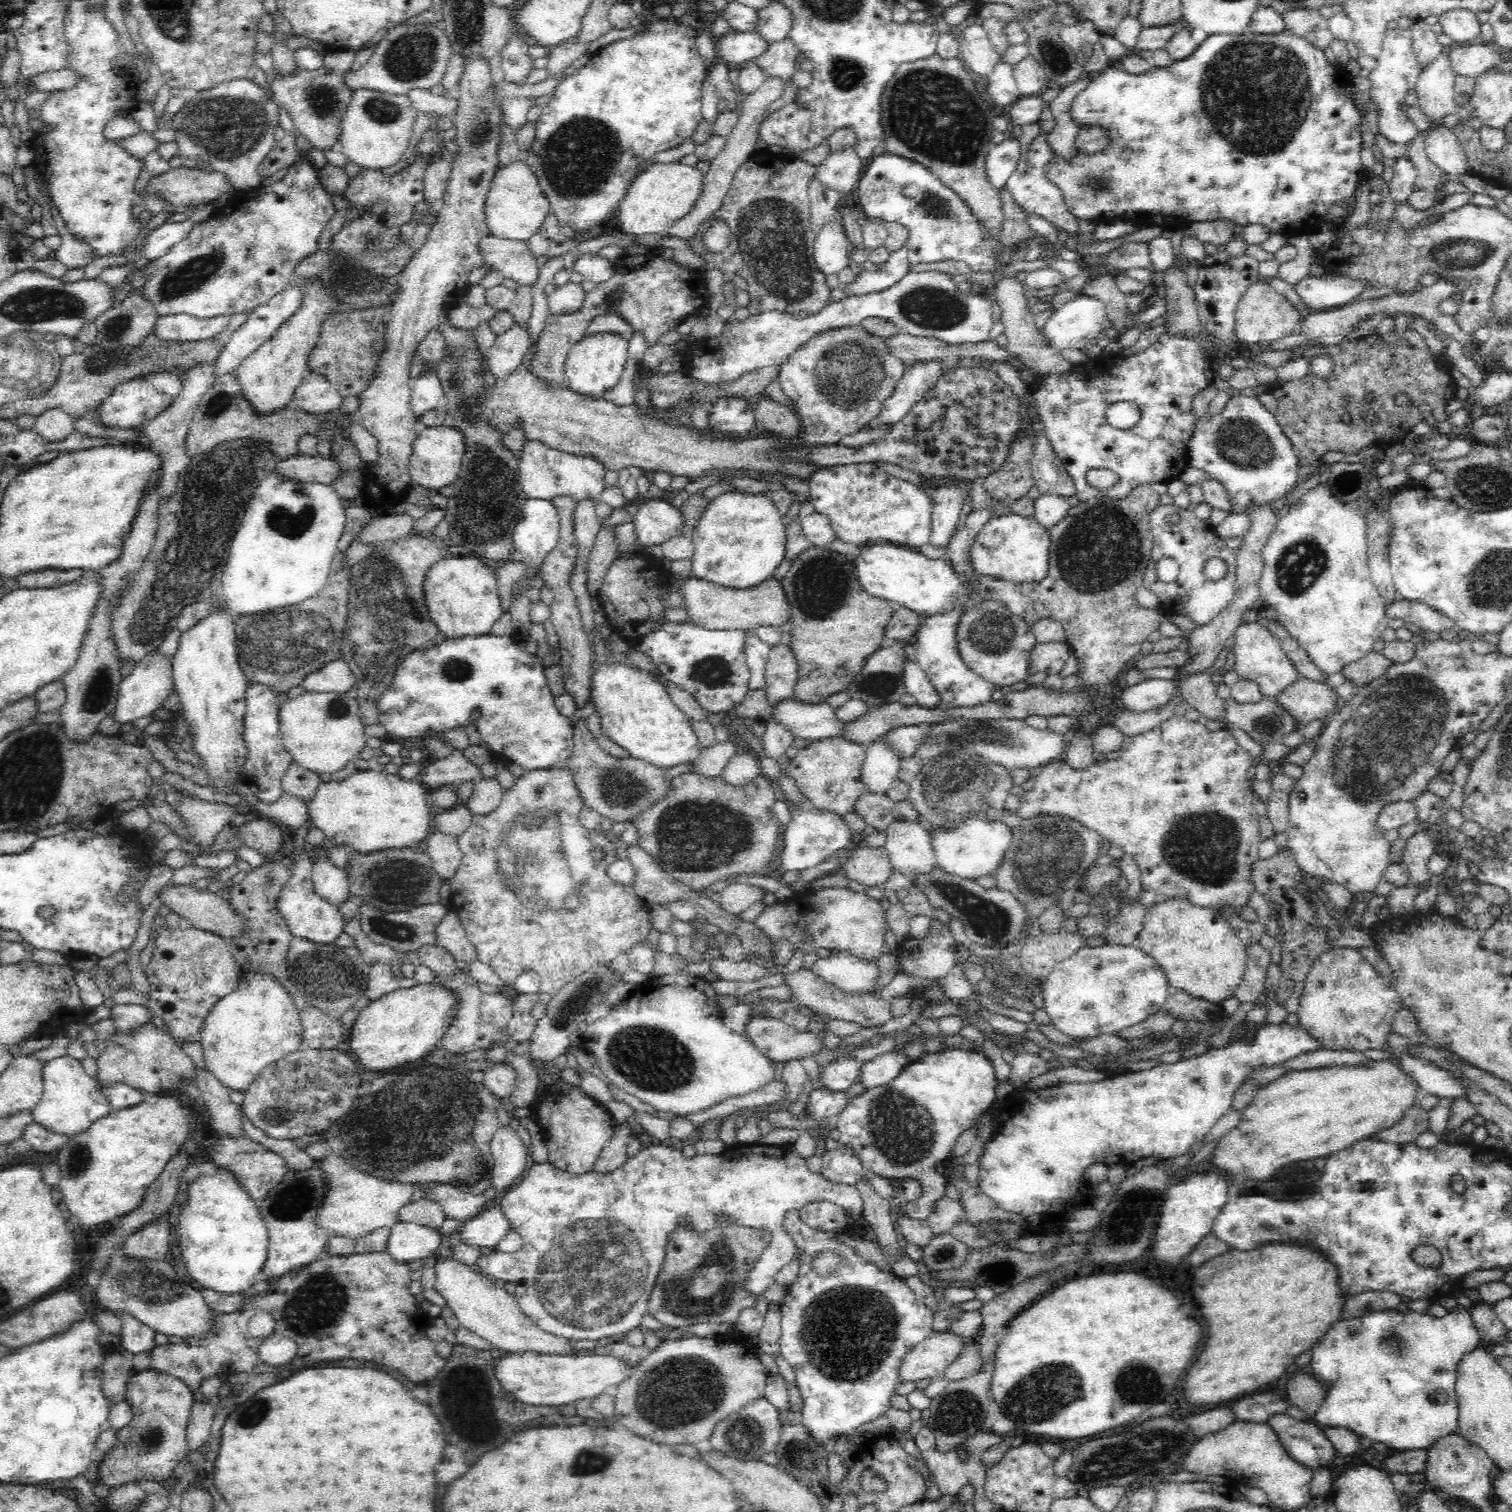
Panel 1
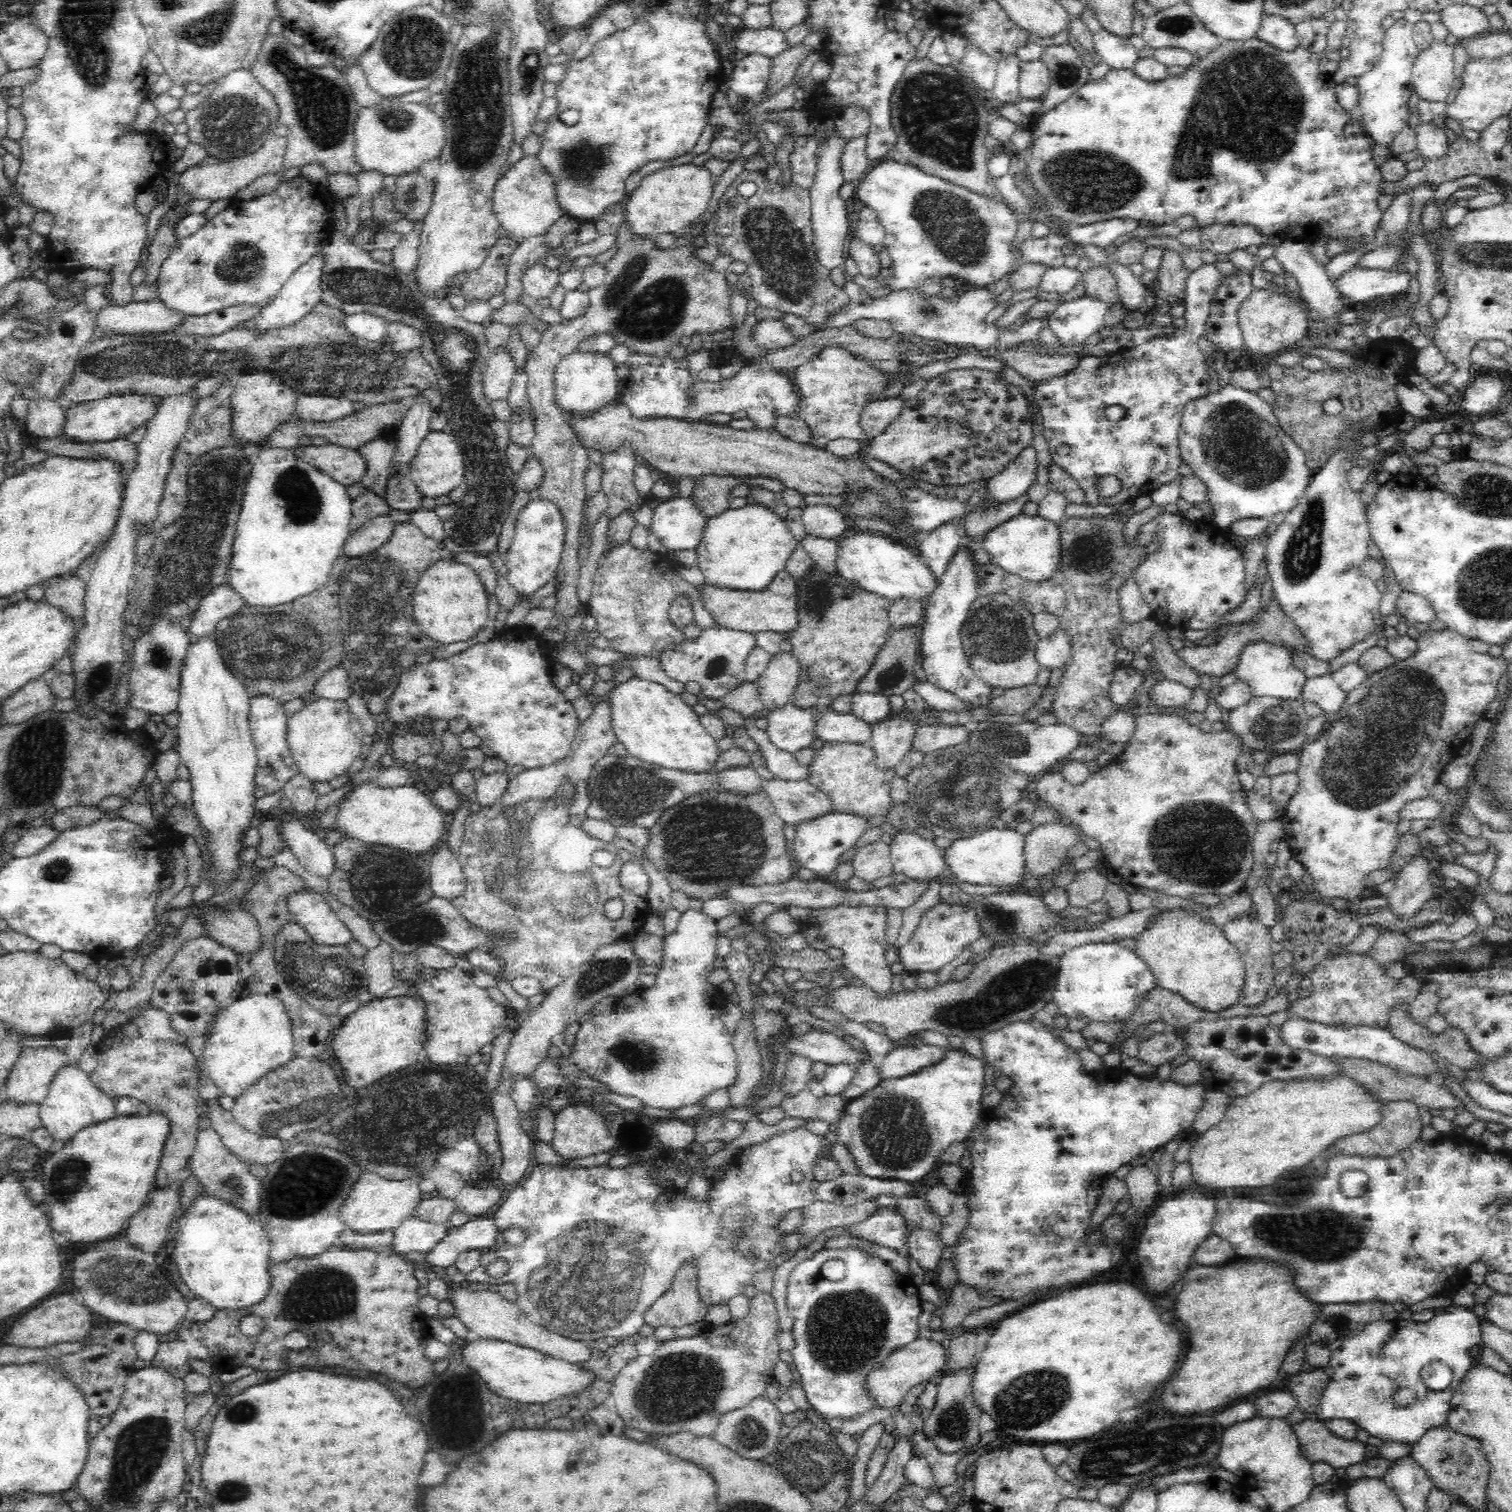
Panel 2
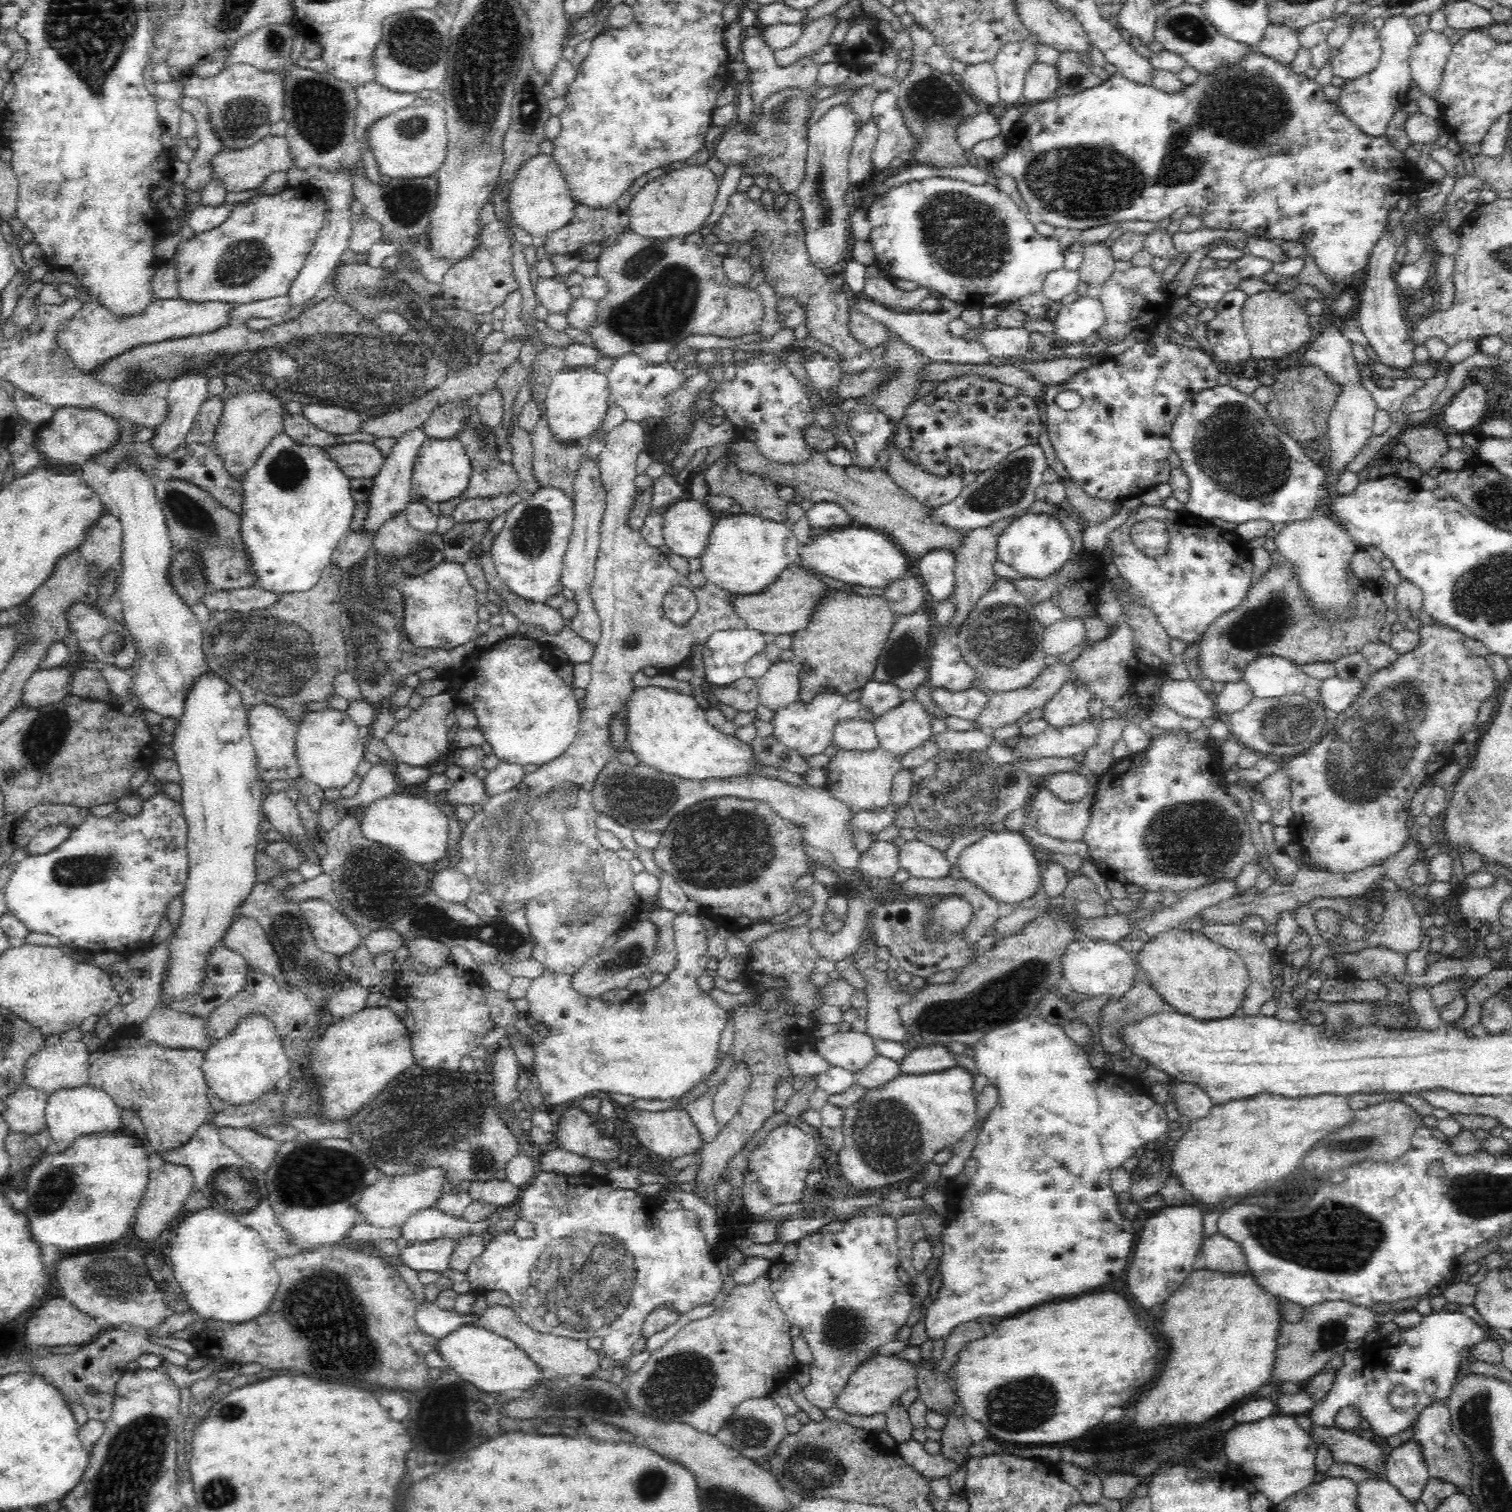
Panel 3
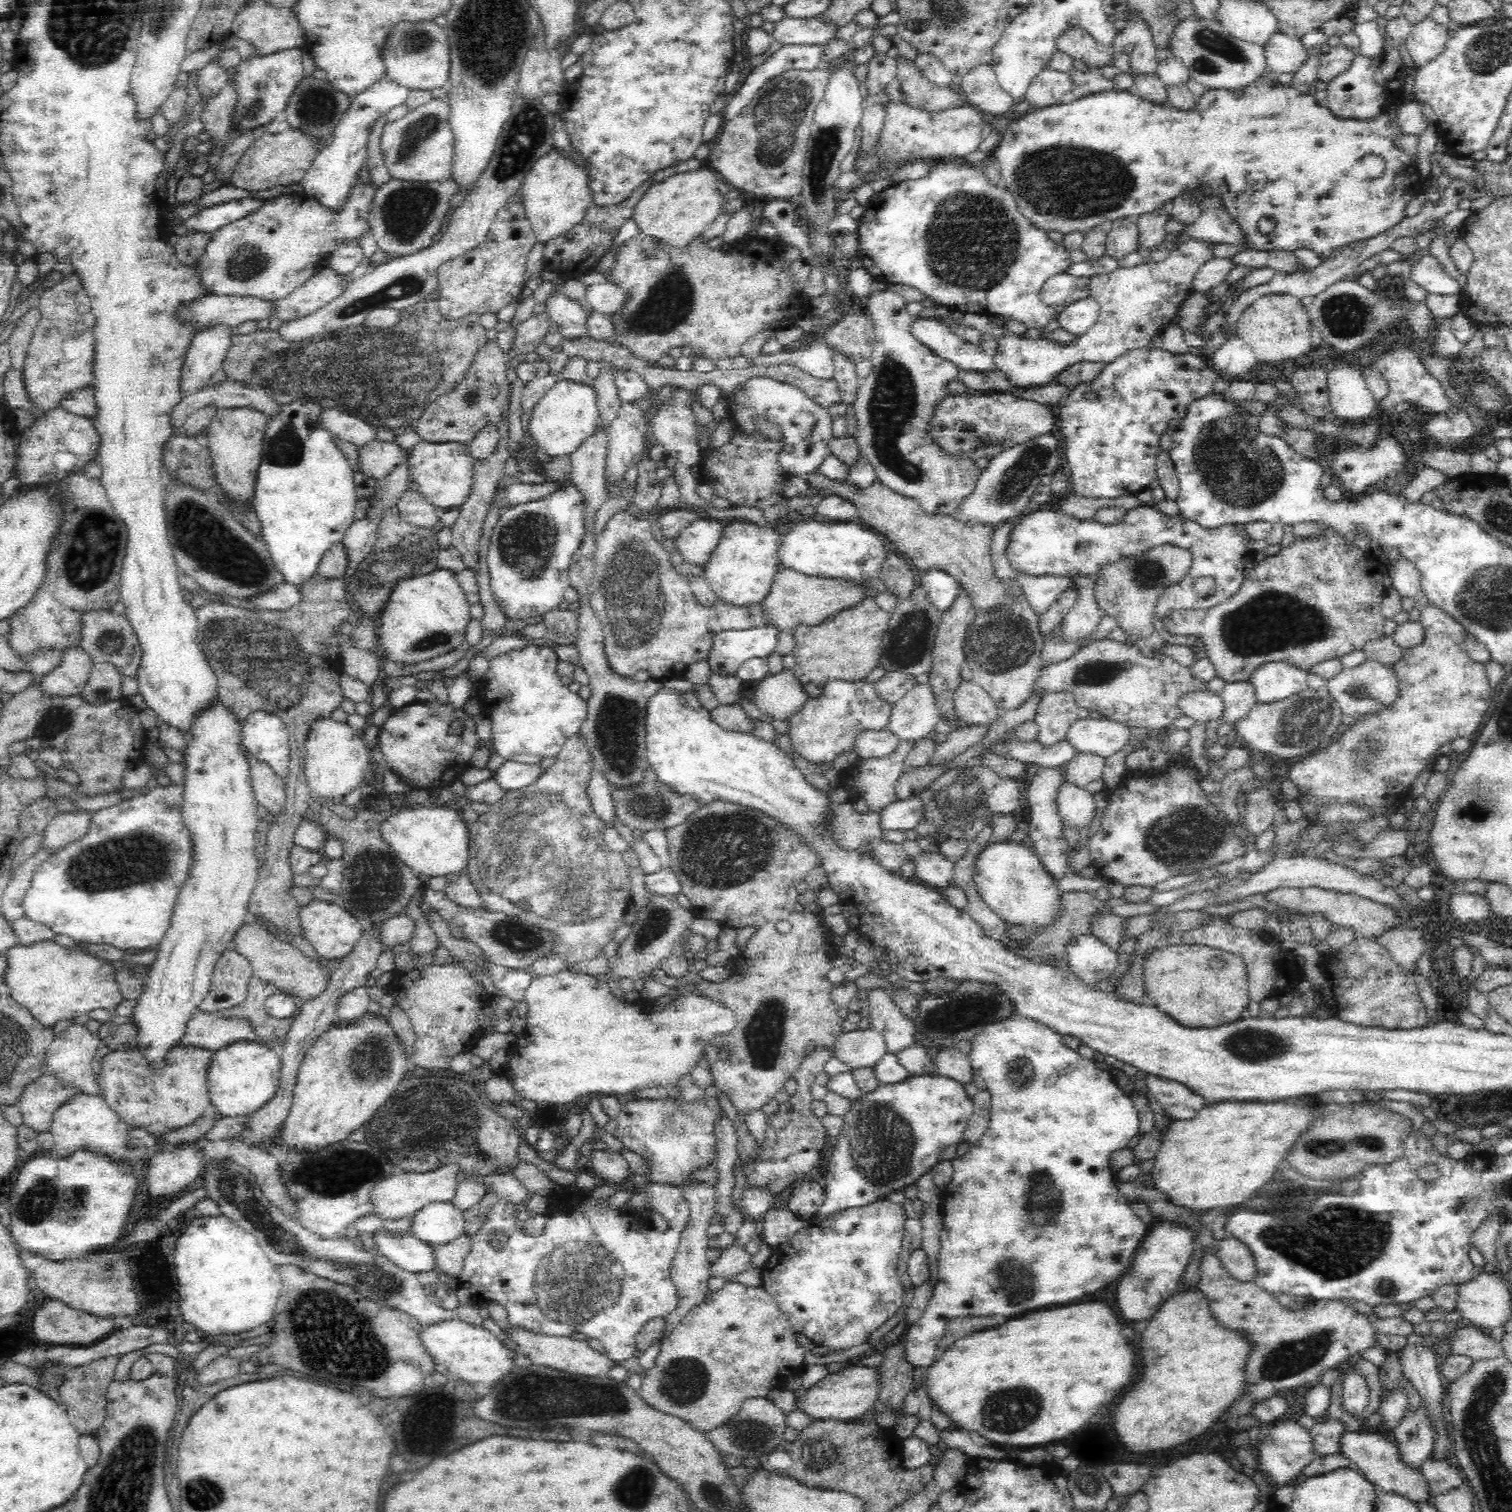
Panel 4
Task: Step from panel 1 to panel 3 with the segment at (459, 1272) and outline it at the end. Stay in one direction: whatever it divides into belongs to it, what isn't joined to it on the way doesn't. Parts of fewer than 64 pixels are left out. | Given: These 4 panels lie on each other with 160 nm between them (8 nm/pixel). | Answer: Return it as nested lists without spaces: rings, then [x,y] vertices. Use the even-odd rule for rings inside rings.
[[[504,1305],[489,1306],[481,1315],[478,1315],[478,1324],[486,1327],[496,1334],[514,1342],[514,1344],[544,1373],[548,1375],[570,1376],[570,1374],[580,1374],[580,1376],[591,1376],[600,1369],[598,1355],[594,1349],[588,1346],[585,1339],[571,1339],[561,1336],[554,1336],[538,1332],[522,1322],[522,1319],[511,1309]]]

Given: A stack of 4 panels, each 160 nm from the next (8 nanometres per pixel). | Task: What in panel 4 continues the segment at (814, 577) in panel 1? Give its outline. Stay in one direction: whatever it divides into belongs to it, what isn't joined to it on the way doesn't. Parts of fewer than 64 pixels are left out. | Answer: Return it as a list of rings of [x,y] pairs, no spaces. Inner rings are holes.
[[[874,597],[864,598],[858,606],[846,608],[830,616],[820,626],[798,625],[792,630],[795,638],[793,656],[796,679],[810,698],[822,694],[826,682],[834,679],[864,680],[879,666],[882,637],[891,619],[891,613],[878,607]]]

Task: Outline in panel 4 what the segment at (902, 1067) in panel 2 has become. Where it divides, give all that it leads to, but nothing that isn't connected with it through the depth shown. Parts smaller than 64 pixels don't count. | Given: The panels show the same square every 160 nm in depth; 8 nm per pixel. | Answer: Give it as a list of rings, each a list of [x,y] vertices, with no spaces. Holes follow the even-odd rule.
[[[956,1046],[943,1047],[933,1060],[938,1065],[938,1074],[940,1076],[951,1078],[962,1085],[973,1082],[974,1069],[970,1057]]]

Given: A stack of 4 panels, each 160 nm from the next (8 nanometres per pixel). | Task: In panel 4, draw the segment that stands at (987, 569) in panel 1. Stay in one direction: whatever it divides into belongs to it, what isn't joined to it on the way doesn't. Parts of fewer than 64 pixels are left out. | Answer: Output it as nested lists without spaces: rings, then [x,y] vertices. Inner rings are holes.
[[[1146,504],[1127,511],[1124,521],[1110,526],[1093,519],[1078,519],[1060,510],[1038,510],[1028,512],[1010,534],[1006,556],[1010,566],[1018,571],[1072,579],[1072,576],[1090,576],[1108,561],[1128,555],[1138,556],[1150,547],[1168,545],[1187,550],[1192,557],[1188,577],[1168,588],[1159,599],[1158,607],[1153,614],[1153,627],[1160,634],[1164,644],[1190,646],[1196,649],[1199,647],[1198,638],[1168,634],[1162,622],[1163,616],[1172,609],[1209,609],[1230,600],[1252,574],[1256,565],[1253,552],[1248,549],[1248,542],[1249,538],[1245,533],[1237,530],[1234,525],[1206,530],[1180,514],[1166,518]],[[1195,576],[1210,576],[1214,579],[1214,594],[1208,600],[1198,600],[1194,596],[1191,584]]]

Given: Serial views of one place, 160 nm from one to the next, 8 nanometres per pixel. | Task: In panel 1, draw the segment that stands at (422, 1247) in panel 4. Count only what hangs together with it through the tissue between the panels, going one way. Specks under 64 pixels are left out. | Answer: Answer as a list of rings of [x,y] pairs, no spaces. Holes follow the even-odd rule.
[[[495,1201],[477,1216],[468,1219],[458,1230],[458,1245],[496,1249],[508,1231],[508,1221]]]

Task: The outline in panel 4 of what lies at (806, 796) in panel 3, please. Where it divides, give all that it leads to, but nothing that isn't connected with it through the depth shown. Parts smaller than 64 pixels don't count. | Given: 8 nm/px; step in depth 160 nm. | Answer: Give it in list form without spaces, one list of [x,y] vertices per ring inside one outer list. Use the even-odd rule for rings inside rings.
[[[645,779],[638,788],[630,788],[630,790],[614,788],[612,795],[614,795],[615,817],[620,820],[622,825],[634,830],[640,829],[644,832],[656,829],[666,830],[679,826],[700,808],[699,804],[689,794],[679,796],[679,794],[671,792],[659,780],[650,781]],[[851,800],[833,806],[834,837],[846,849],[853,849],[868,840],[881,839],[884,834],[880,813],[858,814],[851,806]]]

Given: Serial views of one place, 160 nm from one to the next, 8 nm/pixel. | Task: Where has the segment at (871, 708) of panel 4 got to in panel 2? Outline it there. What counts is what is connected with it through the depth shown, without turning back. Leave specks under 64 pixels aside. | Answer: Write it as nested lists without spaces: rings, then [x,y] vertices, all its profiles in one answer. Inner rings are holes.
[[[792,702],[770,711],[765,730],[770,743],[778,750],[795,754],[811,748],[818,737],[819,721],[829,712],[830,706],[802,708]]]

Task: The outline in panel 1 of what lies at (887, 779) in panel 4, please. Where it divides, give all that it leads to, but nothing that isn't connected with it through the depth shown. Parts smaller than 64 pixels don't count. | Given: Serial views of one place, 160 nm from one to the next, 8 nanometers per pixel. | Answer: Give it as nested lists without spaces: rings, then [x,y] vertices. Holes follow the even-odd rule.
[[[826,738],[802,748],[788,769],[811,807],[841,816],[854,813],[860,797],[869,793],[868,785],[862,781],[865,757],[865,746],[845,738]]]

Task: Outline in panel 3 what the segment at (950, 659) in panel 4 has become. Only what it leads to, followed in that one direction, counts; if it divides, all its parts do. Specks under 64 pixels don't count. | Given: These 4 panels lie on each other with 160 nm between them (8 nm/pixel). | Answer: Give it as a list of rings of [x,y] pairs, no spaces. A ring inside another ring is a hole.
[[[1002,518],[992,522],[986,528],[978,528],[964,533],[964,544],[958,550],[955,558],[955,589],[951,594],[951,610],[953,615],[947,622],[947,627],[943,628],[943,634],[947,636],[947,640],[955,642],[962,622],[968,618],[968,614],[972,612],[976,602],[982,598],[983,594],[994,584],[996,575],[994,573],[993,564],[997,560],[997,542],[998,536],[1011,524],[1013,518]]]

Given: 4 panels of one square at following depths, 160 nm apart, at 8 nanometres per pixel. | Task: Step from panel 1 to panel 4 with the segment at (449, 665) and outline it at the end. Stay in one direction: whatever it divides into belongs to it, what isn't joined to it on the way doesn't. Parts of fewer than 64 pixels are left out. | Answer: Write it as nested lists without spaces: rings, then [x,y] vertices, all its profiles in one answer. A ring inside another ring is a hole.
[[[530,643],[522,647],[521,649],[514,649],[504,654],[500,654],[495,658],[490,660],[490,668],[485,675],[484,680],[489,680],[489,682],[484,685],[487,692],[483,696],[483,705],[486,714],[489,714],[492,720],[492,735],[491,738],[494,739],[494,750],[499,756],[502,756],[506,761],[513,761],[525,764],[539,764],[545,758],[557,757],[557,755],[562,751],[564,744],[576,735],[580,728],[585,724],[587,720],[587,702],[582,700],[579,694],[576,692],[571,692],[566,685],[560,683],[560,679],[557,676],[557,664],[559,663],[558,655],[548,648],[546,644],[534,644]]]

